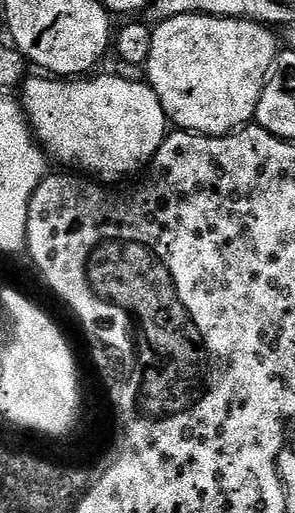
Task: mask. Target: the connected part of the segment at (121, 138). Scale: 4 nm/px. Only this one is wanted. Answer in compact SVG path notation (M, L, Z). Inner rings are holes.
M101 75L98 79L38 76L30 76L22 84L21 104L30 126L35 128L35 135L40 146L52 158L54 155L61 163L74 163L78 167L76 168L78 172L86 171L86 173L81 173L102 184L113 185L109 183L117 183L120 179L135 174L136 171L144 172L152 164L153 158L157 156L170 134L169 117L165 114L159 97L148 82L136 83L135 80L124 79L121 75Z

